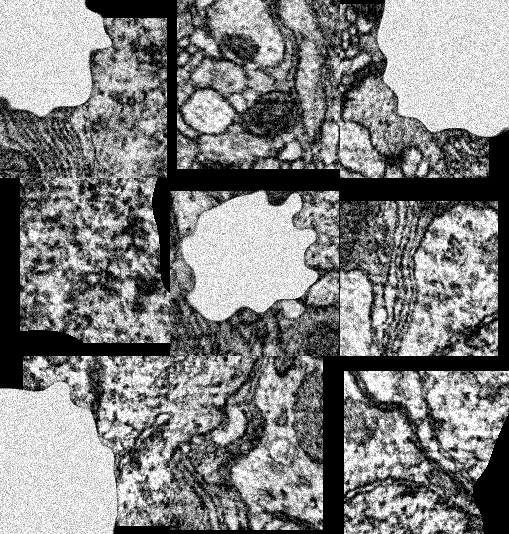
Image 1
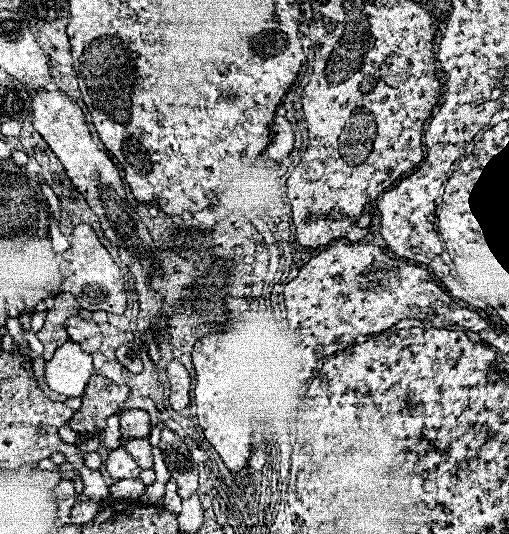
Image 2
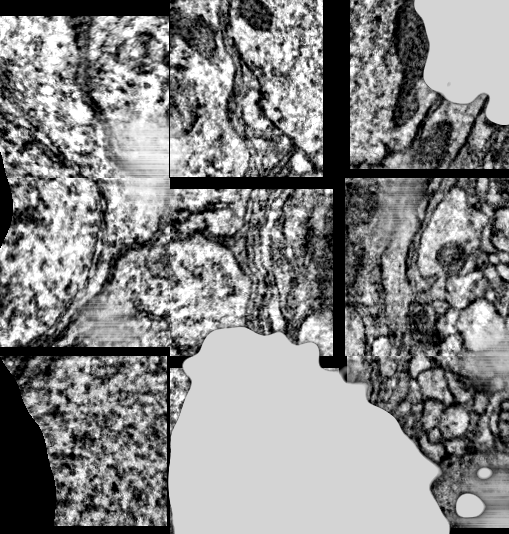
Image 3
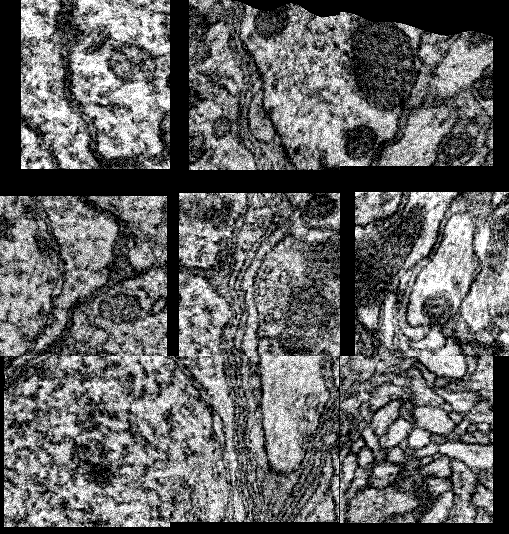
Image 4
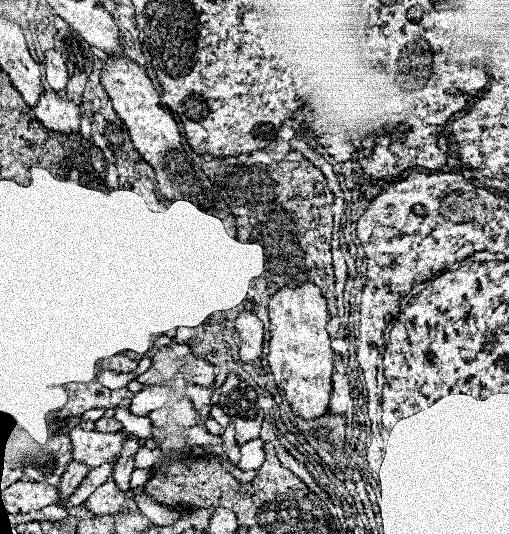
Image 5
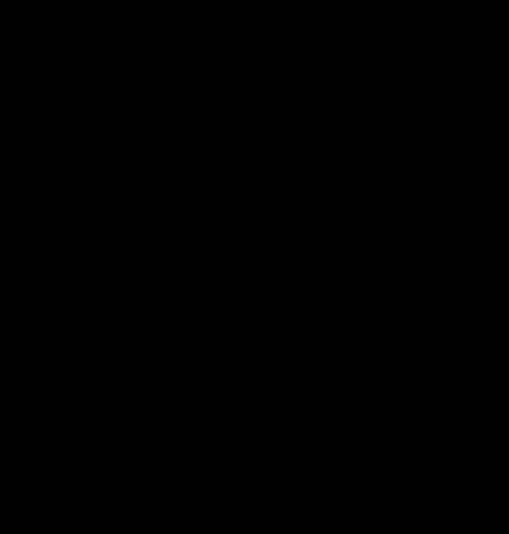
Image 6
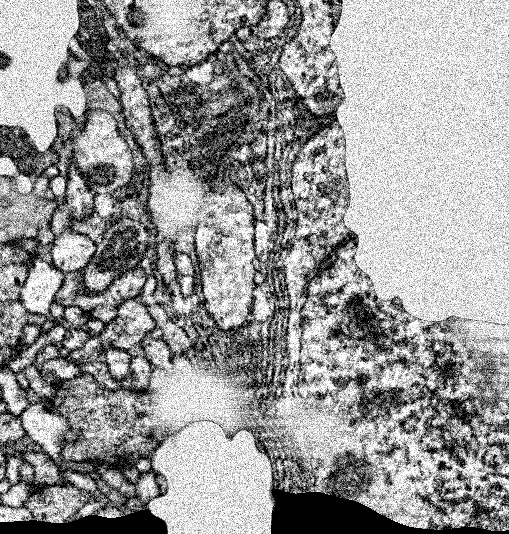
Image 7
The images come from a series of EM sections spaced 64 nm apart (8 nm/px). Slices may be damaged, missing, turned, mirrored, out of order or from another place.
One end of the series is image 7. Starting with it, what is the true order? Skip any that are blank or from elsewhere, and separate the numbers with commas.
7, 1, 3, 2, 5, 4

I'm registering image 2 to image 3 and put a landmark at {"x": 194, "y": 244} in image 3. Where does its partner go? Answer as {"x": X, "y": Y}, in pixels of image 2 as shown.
{"x": 341, "y": 249}

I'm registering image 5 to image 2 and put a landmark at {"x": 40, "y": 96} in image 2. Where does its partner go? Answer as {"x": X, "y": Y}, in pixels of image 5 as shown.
{"x": 102, "y": 48}

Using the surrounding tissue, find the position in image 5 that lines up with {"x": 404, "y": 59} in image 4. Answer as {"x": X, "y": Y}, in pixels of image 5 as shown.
{"x": 151, "y": 29}

